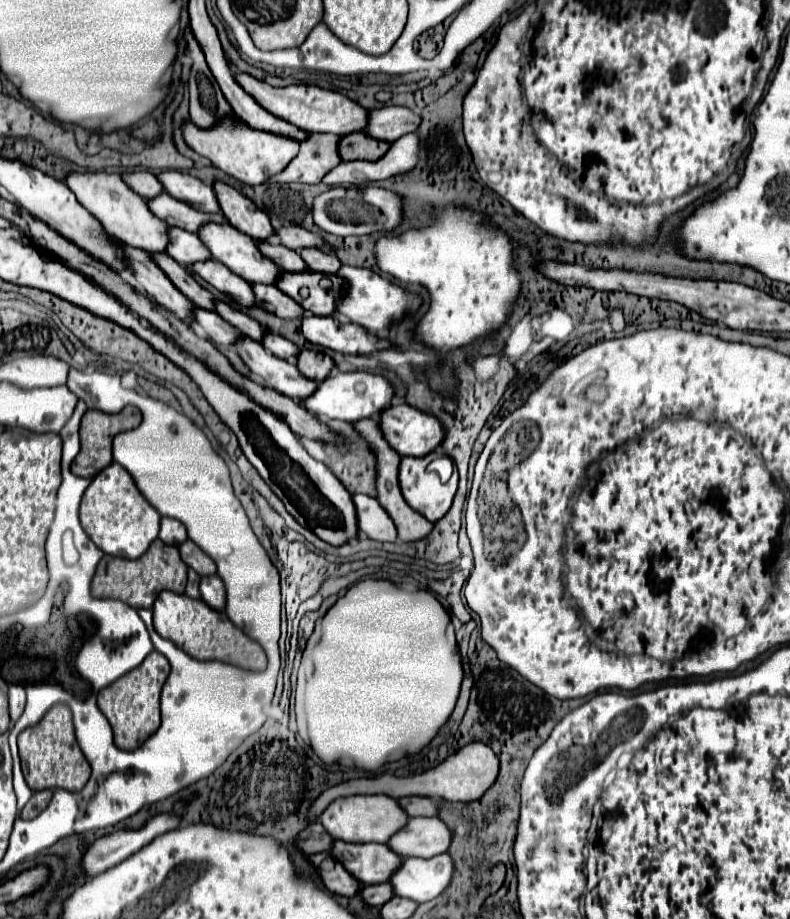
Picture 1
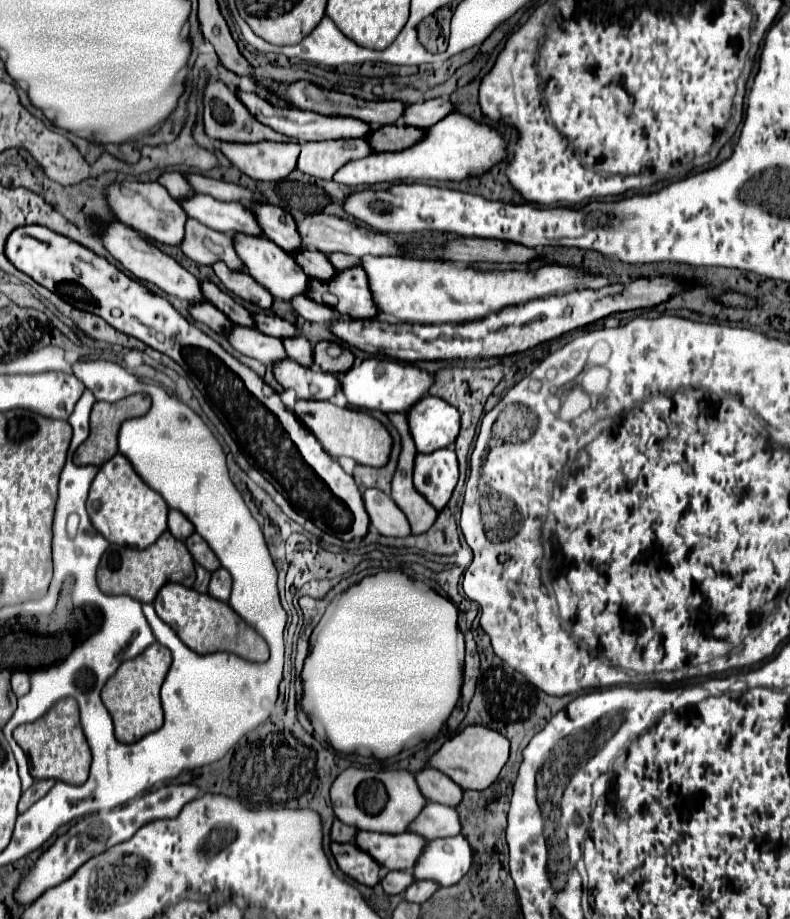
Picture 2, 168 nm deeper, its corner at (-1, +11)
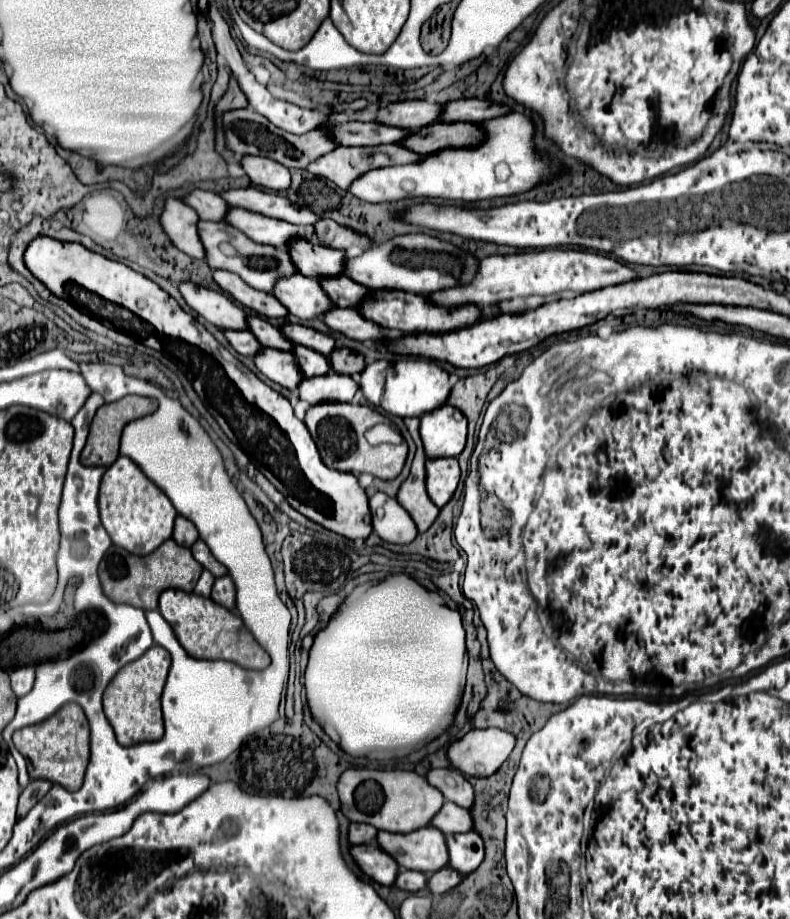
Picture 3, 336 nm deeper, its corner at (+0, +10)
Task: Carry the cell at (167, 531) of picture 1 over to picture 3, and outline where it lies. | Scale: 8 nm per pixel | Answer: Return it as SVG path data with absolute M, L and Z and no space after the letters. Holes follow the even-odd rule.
M177 516L175 518L175 528L173 528L173 540L179 542L179 546L187 546L191 548L191 544L199 538L197 528L185 518L185 516Z

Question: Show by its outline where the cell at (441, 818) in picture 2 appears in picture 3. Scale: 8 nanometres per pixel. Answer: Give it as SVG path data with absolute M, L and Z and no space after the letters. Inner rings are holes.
M445 802L439 814L435 814L435 820L431 824L441 830L443 834L459 834L459 832L469 832L473 828L473 820L469 810L459 808L451 802Z

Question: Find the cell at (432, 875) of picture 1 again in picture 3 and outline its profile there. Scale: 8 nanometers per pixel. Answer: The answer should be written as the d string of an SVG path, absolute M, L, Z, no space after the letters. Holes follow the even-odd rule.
M471 830L465 834L449 834L445 836L445 842L449 852L449 868L463 876L477 870L483 860L483 840L477 832Z

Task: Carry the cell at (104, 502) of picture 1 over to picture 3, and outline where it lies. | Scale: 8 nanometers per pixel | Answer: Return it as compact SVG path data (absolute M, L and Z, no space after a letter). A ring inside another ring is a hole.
M119 456L103 474L99 488L99 514L103 528L107 530L113 544L137 556L147 556L161 542L171 538L177 510L173 508L169 498L149 478L145 478L145 474L133 460Z

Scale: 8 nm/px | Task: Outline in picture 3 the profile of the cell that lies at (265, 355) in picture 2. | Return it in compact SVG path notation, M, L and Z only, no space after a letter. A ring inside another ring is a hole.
M261 348L259 354L255 354L253 362L263 376L267 376L269 380L273 380L289 390L295 390L299 380L303 378L297 358L287 350Z

